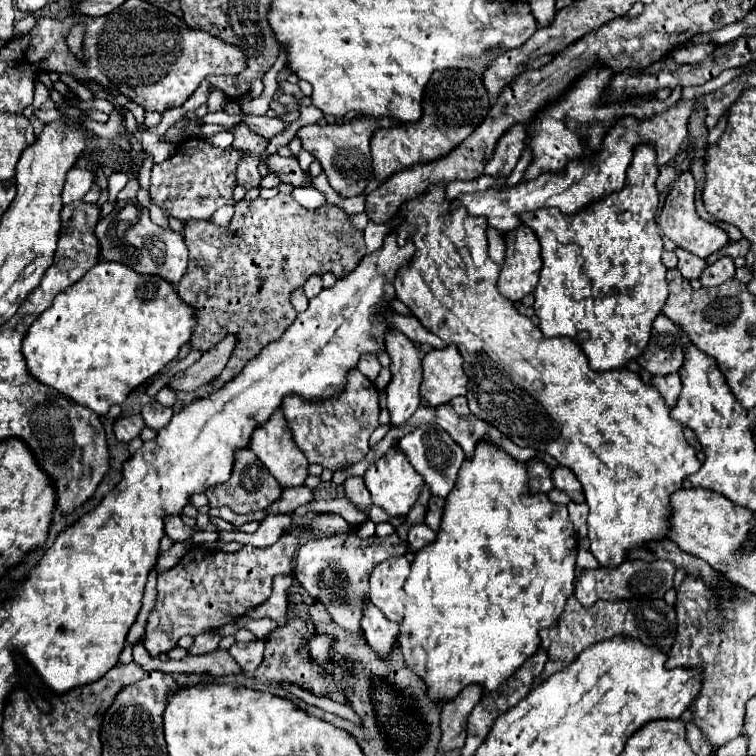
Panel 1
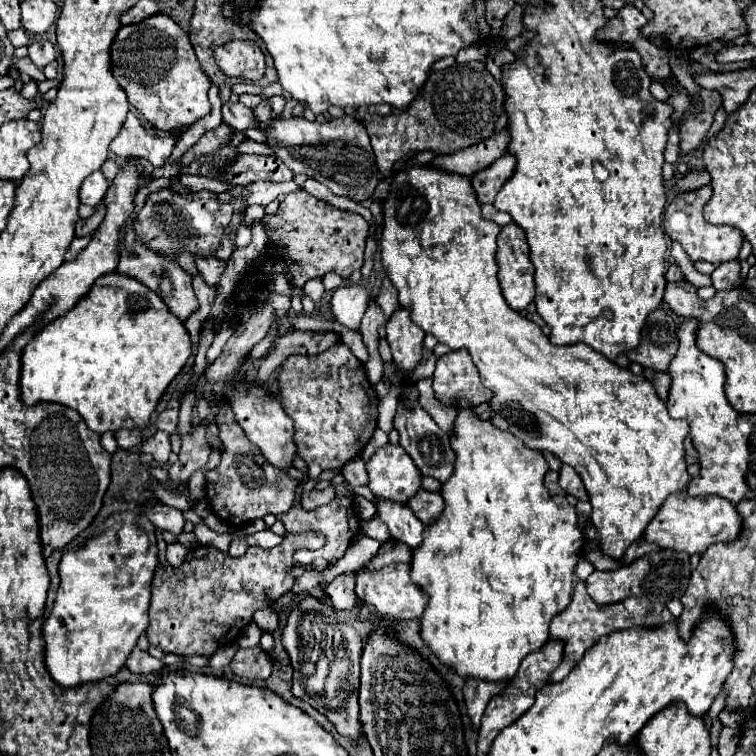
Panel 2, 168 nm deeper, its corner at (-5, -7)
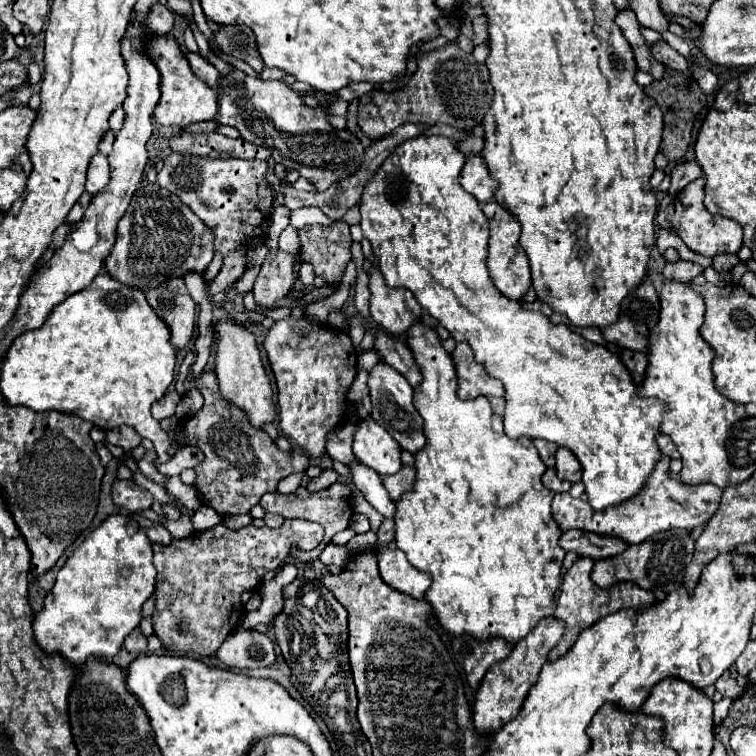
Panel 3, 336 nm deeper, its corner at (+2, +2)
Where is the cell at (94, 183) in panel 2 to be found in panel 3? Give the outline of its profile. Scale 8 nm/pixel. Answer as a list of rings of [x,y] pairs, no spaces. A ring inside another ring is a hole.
[[[97,152],[97,156],[93,156],[93,160],[89,162],[85,188],[89,194],[97,194],[107,182],[109,182],[109,162],[107,156]]]

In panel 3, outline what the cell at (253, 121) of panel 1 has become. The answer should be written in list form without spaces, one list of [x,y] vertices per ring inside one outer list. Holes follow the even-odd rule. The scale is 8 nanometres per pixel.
[[[185,52],[185,58],[189,60],[191,70],[193,70],[201,80],[205,80],[205,82],[217,92],[217,80],[219,80],[217,68],[211,66],[205,58],[201,58],[199,54],[193,54],[193,52]]]

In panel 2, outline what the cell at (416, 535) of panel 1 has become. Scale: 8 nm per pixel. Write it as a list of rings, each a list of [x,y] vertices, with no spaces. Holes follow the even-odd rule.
[[[378,501],[378,513],[396,541],[404,541],[410,549],[422,545],[424,523],[410,511],[410,507],[392,501]]]

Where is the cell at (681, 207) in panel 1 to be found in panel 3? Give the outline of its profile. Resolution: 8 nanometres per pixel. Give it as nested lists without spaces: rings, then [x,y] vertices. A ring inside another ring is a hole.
[[[697,178],[693,182],[689,182],[675,200],[675,214],[673,214],[673,230],[681,236],[681,240],[697,254],[703,256],[717,256],[717,254],[737,254],[739,248],[743,246],[743,230],[737,222],[723,218],[723,216],[715,216],[709,214],[703,206],[703,188],[705,188],[705,180]]]

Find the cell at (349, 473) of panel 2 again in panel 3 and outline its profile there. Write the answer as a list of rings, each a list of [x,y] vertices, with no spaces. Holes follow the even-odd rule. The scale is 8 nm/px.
[[[341,424],[341,428],[333,428],[333,432],[329,432],[329,440],[325,444],[325,450],[327,454],[333,458],[333,460],[339,460],[343,464],[349,464],[355,460],[353,456],[353,450],[351,450],[351,442],[353,442],[353,430],[355,424]]]

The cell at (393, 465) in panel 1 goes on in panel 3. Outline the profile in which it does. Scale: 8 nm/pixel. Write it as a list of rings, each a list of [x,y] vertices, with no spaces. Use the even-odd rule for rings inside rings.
[[[373,418],[361,420],[353,434],[353,454],[377,474],[395,474],[401,470],[401,448]]]

